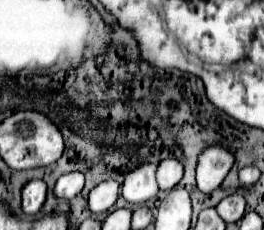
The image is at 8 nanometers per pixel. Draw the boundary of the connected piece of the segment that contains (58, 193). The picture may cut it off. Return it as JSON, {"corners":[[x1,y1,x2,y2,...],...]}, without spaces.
{"corners":[[68,172,58,178,54,186,54,196,62,200,72,200,76,198,84,188,84,174,82,172]]}

